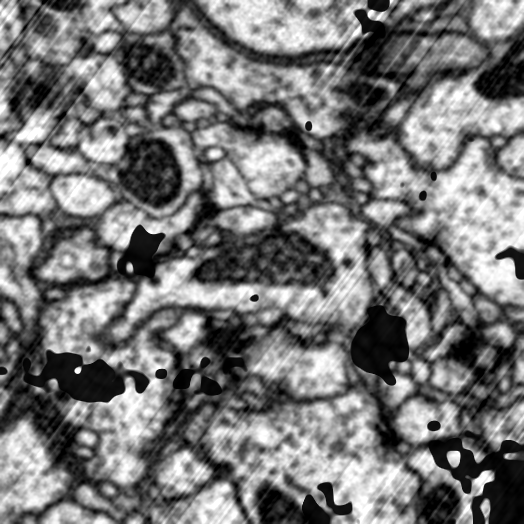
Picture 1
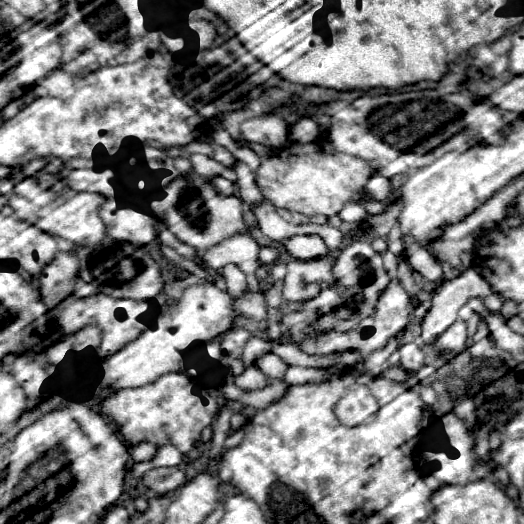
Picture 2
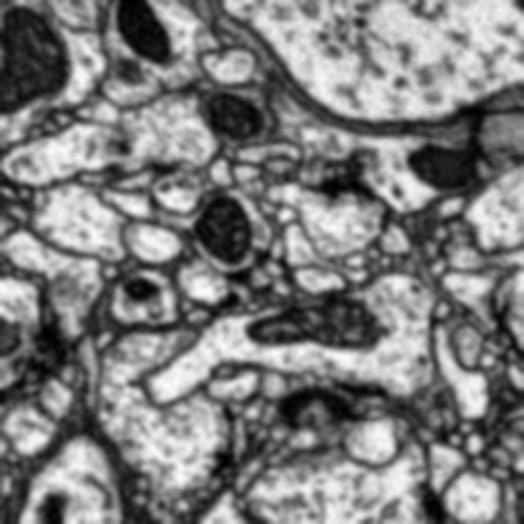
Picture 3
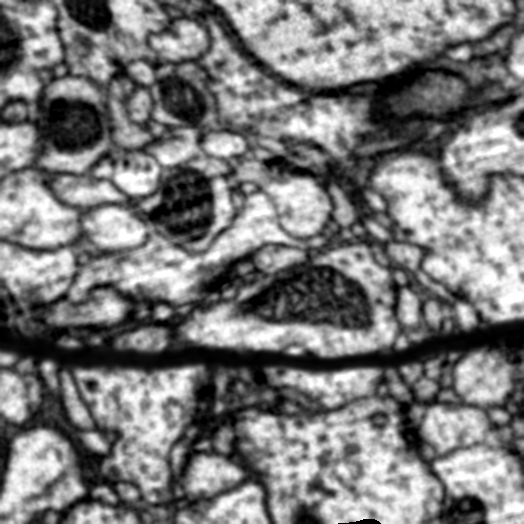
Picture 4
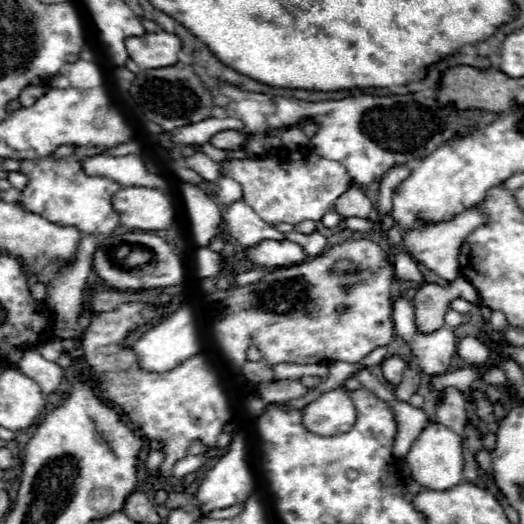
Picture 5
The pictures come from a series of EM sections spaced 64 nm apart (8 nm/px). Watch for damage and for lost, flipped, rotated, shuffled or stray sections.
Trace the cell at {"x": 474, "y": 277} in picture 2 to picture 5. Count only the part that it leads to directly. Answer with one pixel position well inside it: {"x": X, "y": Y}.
{"x": 433, "y": 302}

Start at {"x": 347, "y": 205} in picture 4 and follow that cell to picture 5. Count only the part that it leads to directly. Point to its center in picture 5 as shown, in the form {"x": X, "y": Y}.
{"x": 354, "y": 203}

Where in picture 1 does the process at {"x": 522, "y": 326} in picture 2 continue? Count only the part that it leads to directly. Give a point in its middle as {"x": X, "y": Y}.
{"x": 522, "y": 316}

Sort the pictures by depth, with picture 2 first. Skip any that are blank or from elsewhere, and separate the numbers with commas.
2, 5, 3, 1, 4

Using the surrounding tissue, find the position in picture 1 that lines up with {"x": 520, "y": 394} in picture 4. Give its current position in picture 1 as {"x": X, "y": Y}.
{"x": 492, "y": 386}

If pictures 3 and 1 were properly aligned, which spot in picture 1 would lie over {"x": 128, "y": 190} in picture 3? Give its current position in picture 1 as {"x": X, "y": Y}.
{"x": 55, "y": 147}

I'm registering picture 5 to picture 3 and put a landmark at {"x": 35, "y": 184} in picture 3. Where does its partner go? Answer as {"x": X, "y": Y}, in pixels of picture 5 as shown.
{"x": 14, "y": 156}

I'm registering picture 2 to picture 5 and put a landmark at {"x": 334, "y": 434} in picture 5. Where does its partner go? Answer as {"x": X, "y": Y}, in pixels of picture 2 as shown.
{"x": 357, "y": 424}

